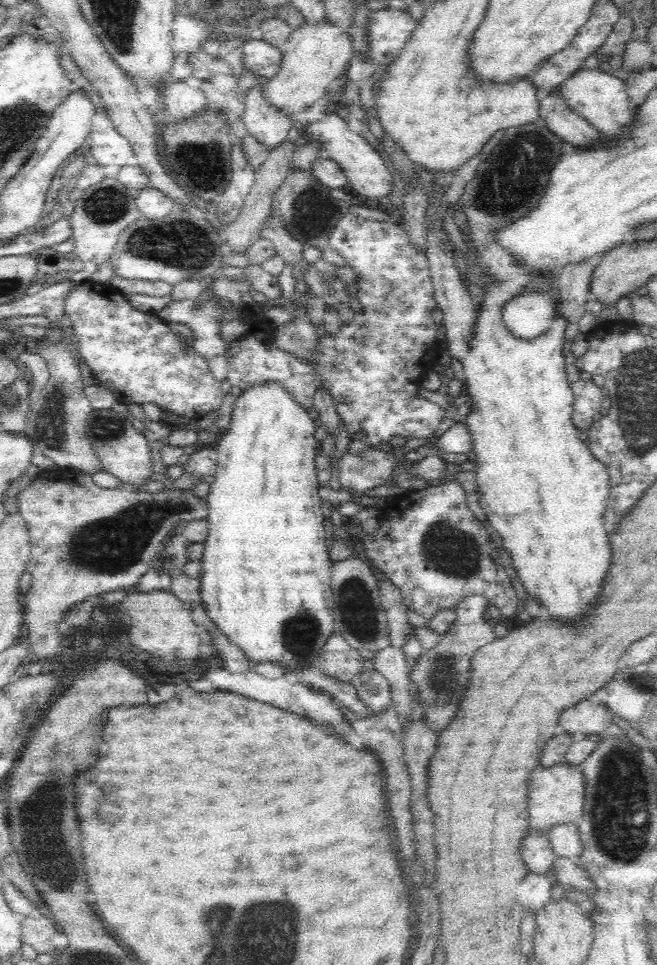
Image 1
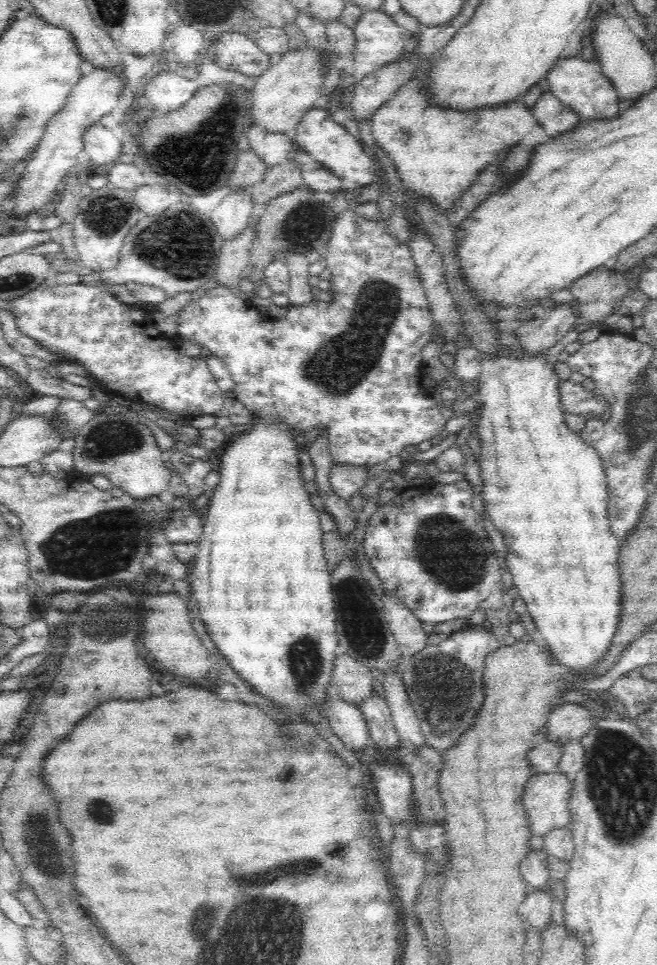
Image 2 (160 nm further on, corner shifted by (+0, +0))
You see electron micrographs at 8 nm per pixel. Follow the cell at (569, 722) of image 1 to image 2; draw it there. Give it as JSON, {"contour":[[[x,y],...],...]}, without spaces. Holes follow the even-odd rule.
{"contour":[[[568,703],[556,706],[546,718],[544,726],[548,741],[563,747],[569,742],[580,741],[592,724],[594,717],[590,711],[578,703]]]}

